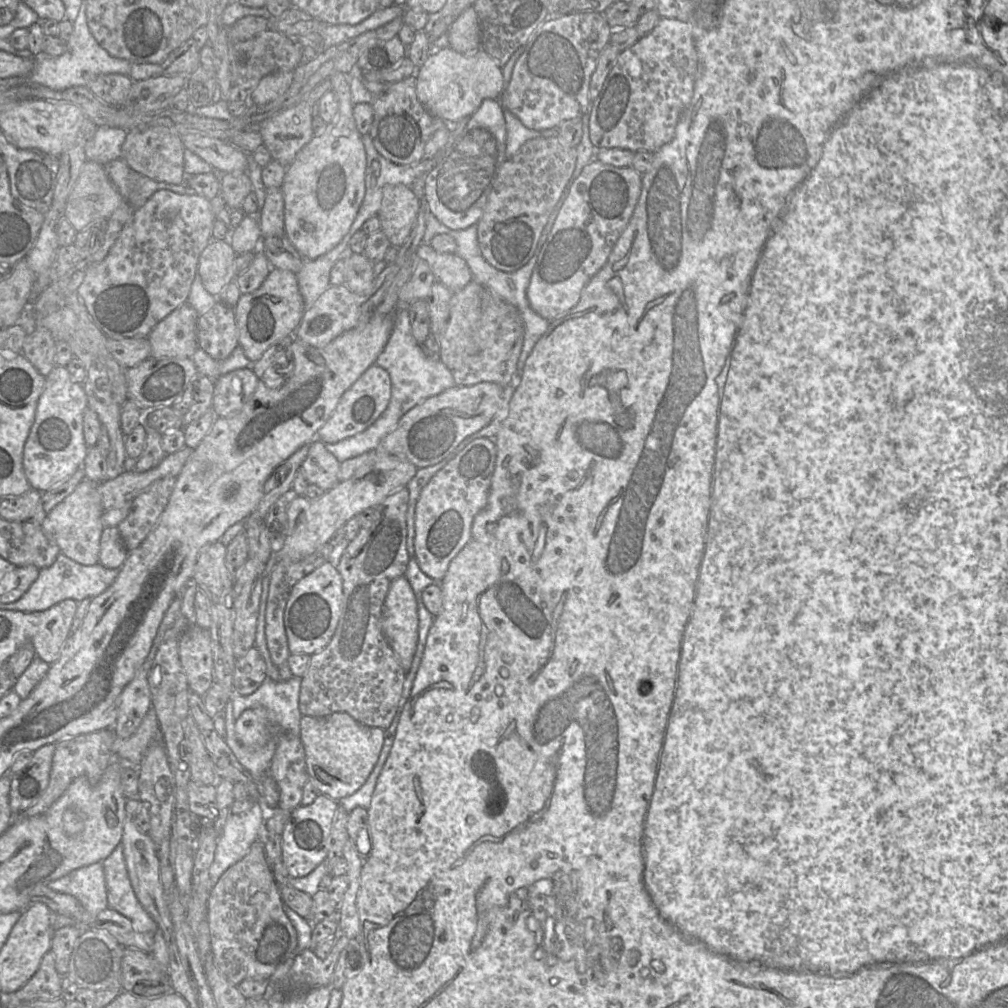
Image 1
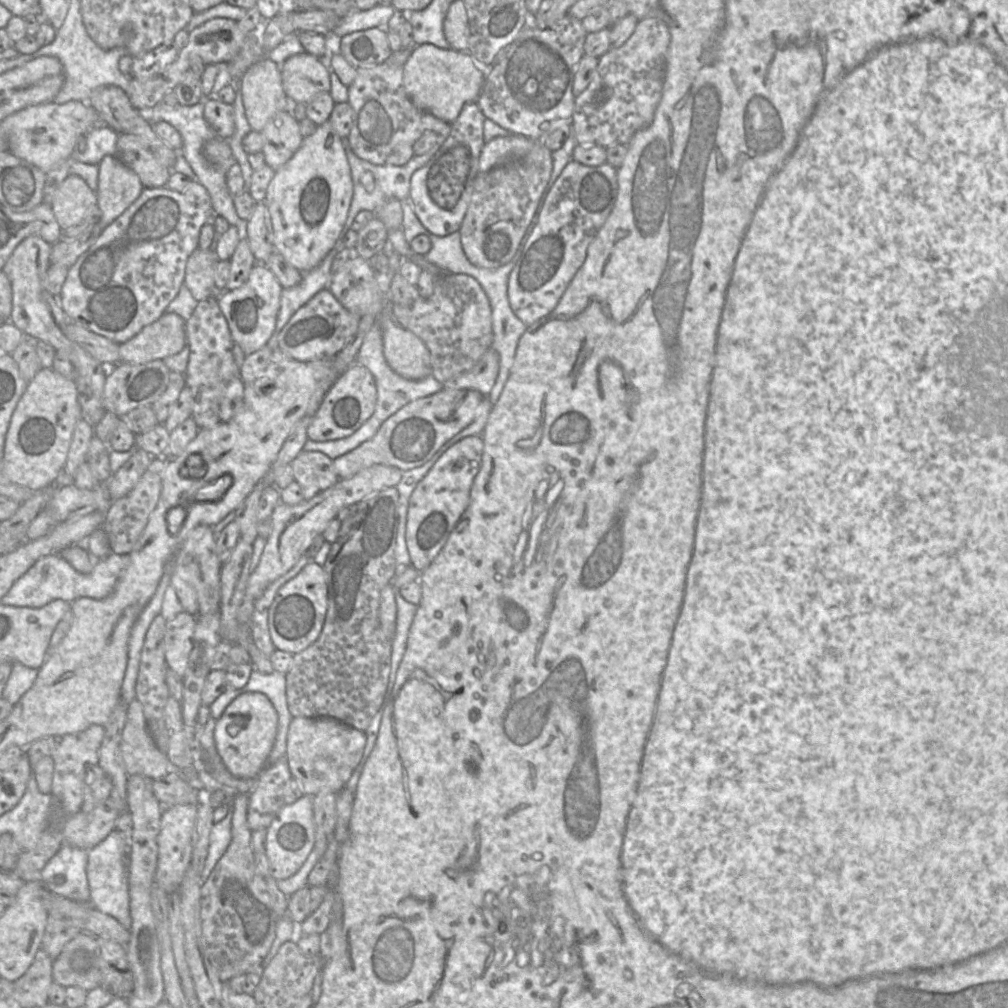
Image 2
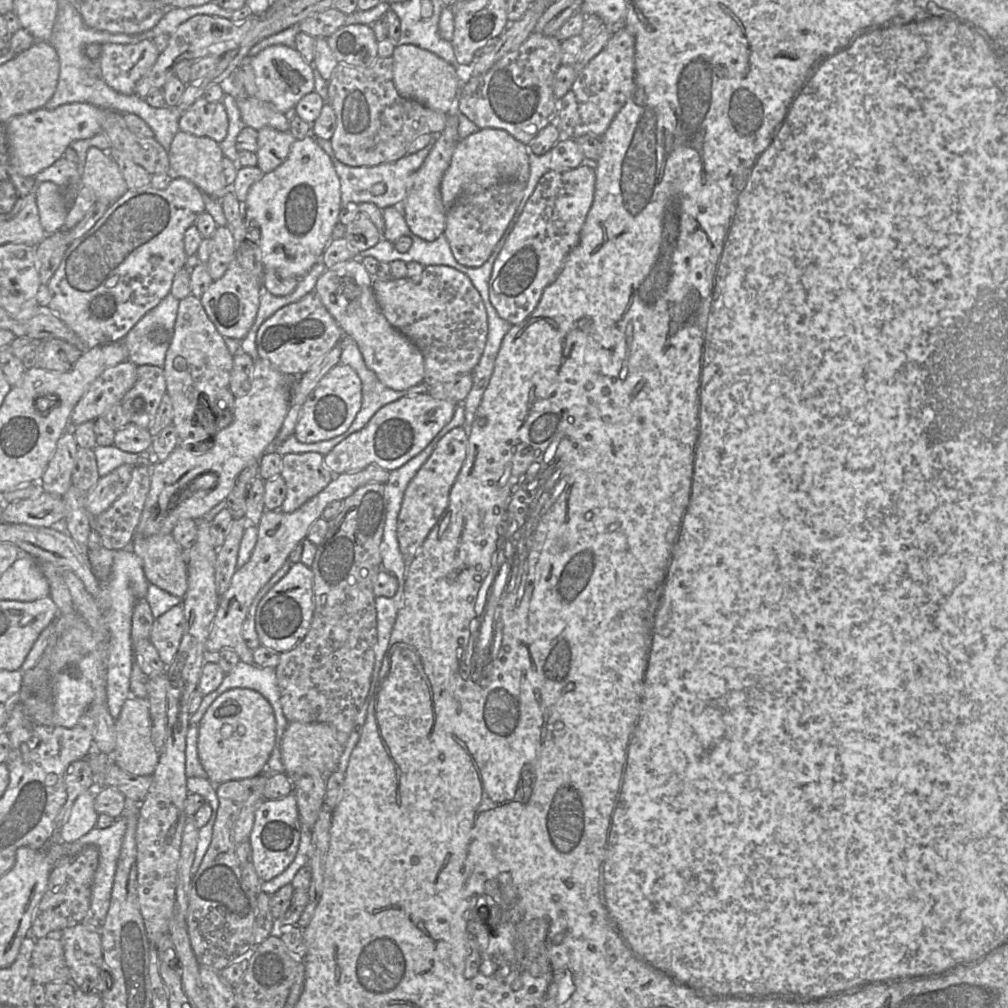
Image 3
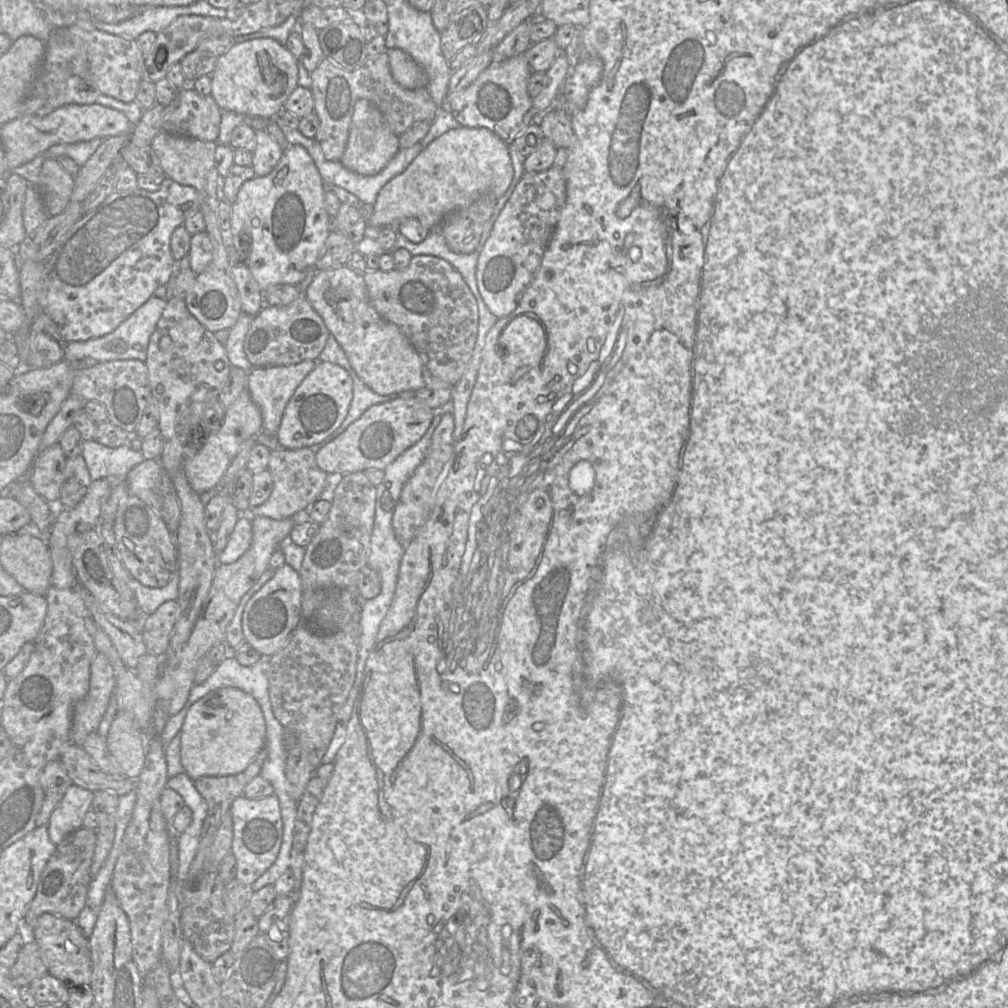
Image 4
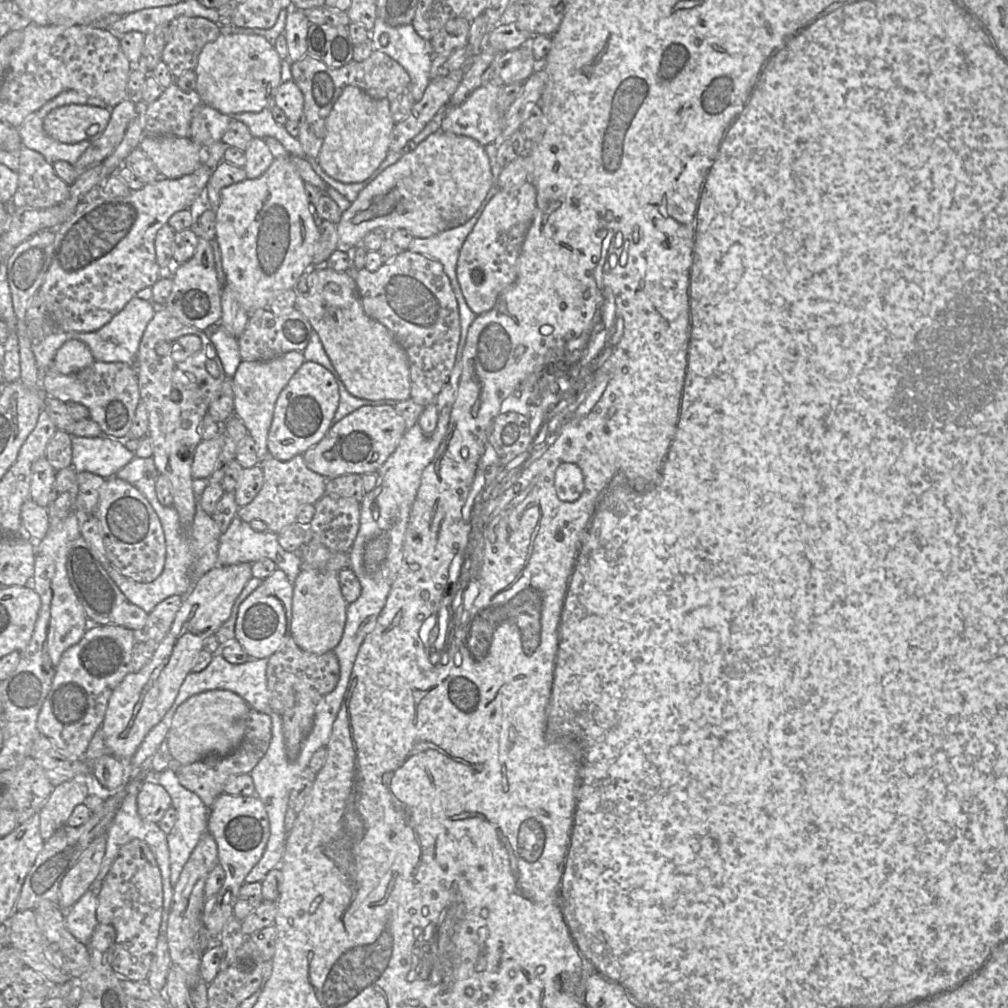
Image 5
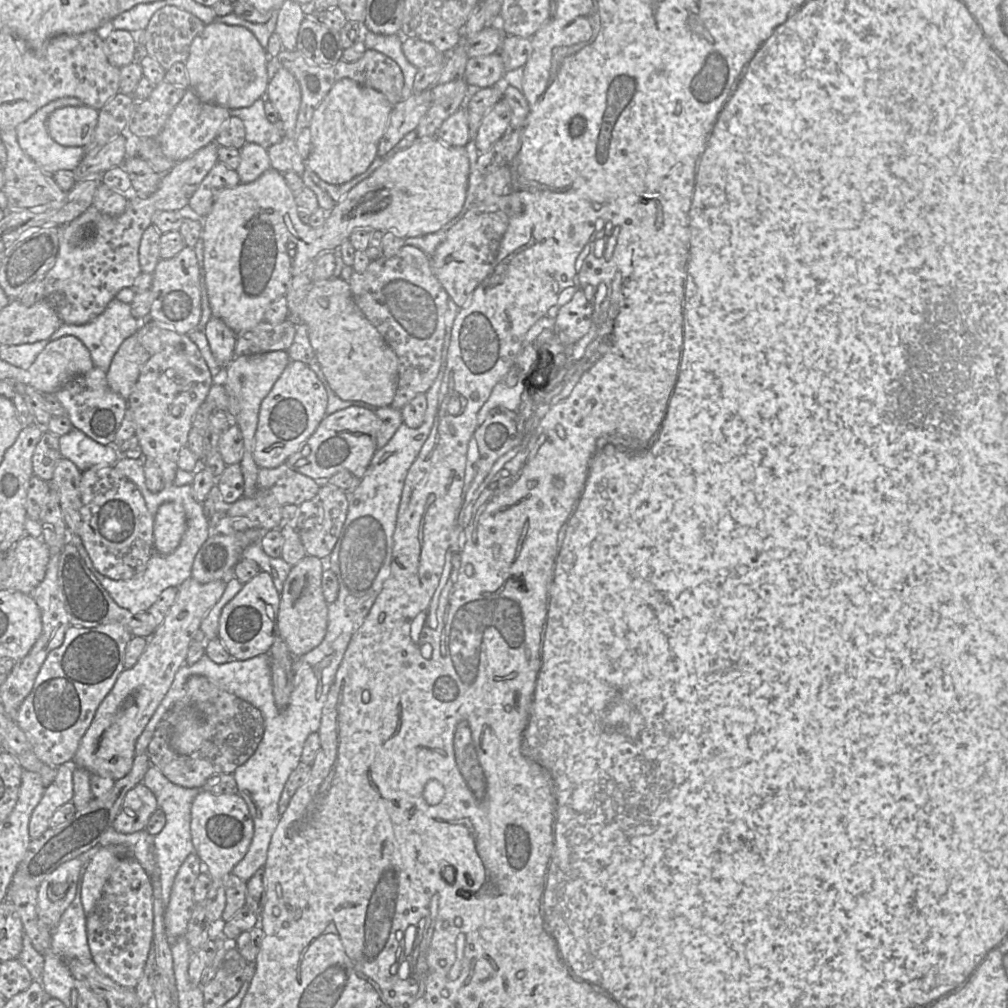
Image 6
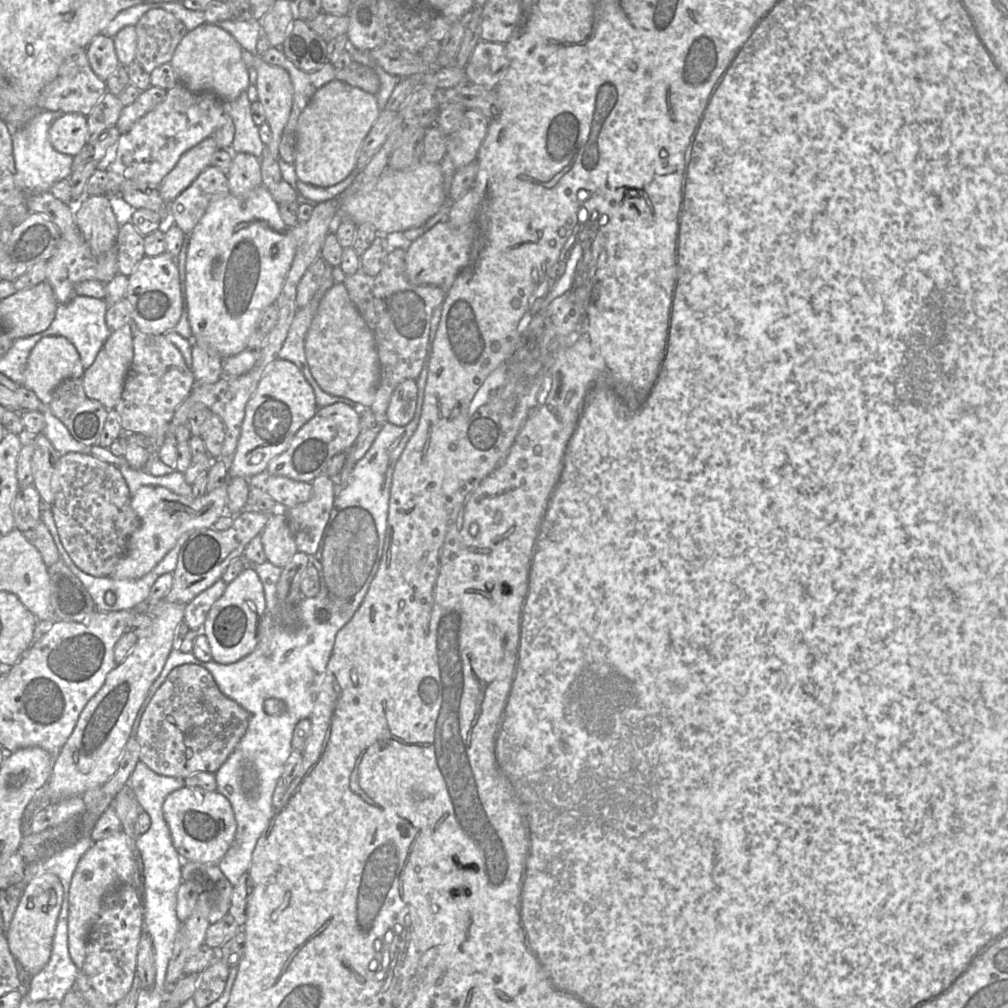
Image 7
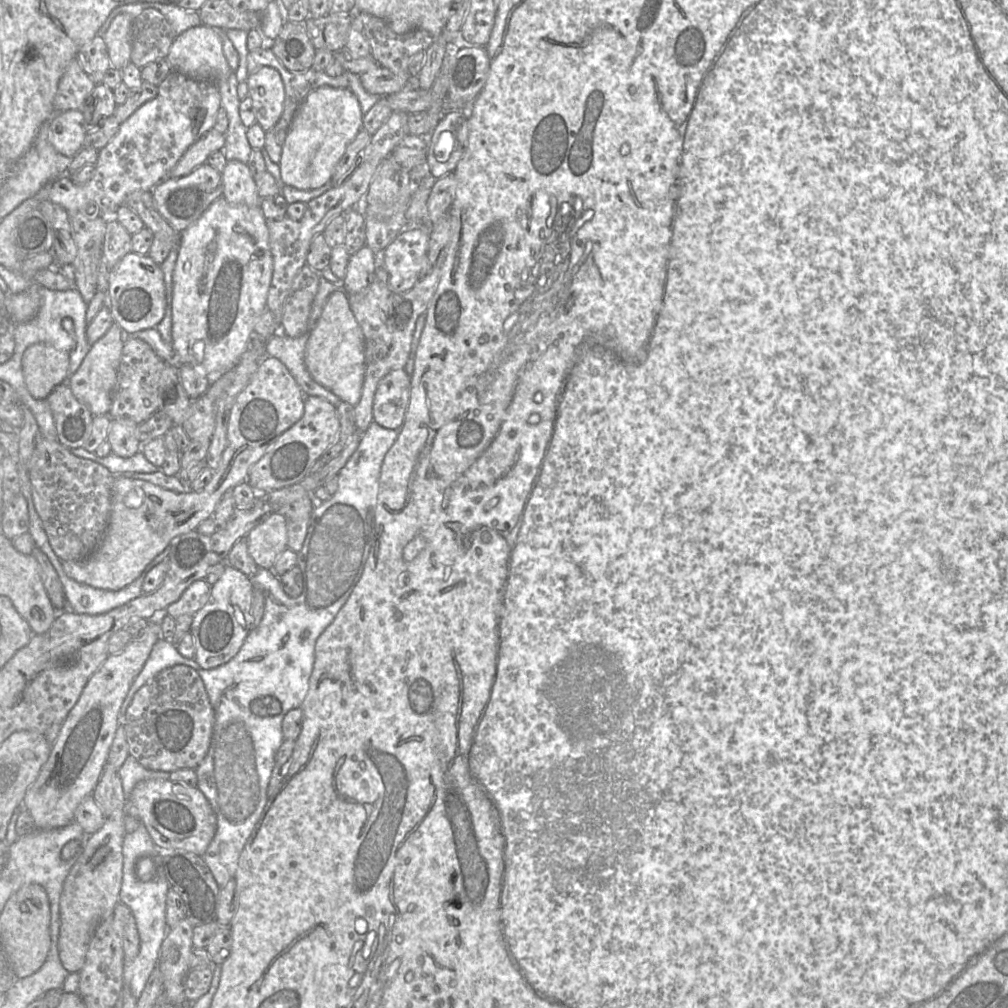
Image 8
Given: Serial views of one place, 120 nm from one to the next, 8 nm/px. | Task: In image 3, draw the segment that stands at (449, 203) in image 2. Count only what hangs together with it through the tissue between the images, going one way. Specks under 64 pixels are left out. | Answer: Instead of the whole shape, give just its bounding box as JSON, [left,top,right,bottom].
[403,114,463,241]

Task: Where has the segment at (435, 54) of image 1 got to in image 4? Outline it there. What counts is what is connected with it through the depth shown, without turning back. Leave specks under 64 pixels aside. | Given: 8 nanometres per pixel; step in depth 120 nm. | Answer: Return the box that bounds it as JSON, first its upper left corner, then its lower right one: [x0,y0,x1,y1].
[388,48,427,88]

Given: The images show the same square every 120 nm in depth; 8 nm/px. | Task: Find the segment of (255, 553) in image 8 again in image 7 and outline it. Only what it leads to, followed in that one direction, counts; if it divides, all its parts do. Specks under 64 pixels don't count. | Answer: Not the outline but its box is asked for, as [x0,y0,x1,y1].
[260,514,299,568]

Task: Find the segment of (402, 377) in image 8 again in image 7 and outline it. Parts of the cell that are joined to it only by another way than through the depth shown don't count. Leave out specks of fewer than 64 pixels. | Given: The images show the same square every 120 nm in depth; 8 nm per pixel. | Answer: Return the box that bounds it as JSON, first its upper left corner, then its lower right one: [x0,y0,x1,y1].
[386,379,418,426]

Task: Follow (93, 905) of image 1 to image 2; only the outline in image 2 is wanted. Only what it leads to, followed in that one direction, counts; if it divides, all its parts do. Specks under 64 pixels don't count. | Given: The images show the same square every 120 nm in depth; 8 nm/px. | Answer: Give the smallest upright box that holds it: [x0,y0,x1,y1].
[41,841,91,904]

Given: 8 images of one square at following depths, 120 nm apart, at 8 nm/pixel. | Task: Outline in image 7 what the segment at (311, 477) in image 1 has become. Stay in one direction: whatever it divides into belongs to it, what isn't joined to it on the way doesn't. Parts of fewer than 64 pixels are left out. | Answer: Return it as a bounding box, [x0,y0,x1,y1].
[248,471,313,509]

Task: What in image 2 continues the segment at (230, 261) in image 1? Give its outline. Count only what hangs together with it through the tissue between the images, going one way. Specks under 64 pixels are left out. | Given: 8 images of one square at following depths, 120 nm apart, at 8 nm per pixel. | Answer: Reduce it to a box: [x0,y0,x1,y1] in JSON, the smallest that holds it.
[184,249,220,301]

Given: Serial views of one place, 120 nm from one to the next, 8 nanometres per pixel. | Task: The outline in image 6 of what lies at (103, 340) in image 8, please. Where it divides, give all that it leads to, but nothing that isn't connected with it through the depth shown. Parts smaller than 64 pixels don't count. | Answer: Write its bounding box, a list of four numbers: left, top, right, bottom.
[106,332,149,399]

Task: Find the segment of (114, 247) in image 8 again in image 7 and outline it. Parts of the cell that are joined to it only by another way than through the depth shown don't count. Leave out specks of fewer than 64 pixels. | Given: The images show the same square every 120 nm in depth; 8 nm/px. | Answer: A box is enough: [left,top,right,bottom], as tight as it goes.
[115,222,145,276]

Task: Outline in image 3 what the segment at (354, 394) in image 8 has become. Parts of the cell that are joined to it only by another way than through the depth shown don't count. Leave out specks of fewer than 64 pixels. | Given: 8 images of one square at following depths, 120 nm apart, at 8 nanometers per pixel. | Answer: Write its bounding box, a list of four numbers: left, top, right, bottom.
[314,257,424,390]

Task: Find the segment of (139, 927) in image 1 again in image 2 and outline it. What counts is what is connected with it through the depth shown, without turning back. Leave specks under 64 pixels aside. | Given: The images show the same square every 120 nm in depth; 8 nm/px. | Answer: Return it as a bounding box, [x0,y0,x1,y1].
[86,829,132,930]

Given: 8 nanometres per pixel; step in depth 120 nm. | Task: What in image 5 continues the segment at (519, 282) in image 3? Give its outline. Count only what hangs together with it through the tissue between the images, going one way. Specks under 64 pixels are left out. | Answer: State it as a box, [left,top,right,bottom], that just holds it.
[456,181,537,314]

